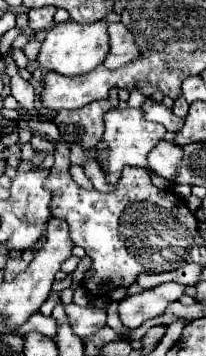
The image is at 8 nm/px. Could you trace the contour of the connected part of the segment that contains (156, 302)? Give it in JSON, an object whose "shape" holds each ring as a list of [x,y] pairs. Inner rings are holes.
{"shape":[[[164,283],[138,295],[126,297],[118,303],[118,317],[128,329],[140,327],[144,321],[160,317],[172,301],[184,295],[186,287],[180,283]]]}

